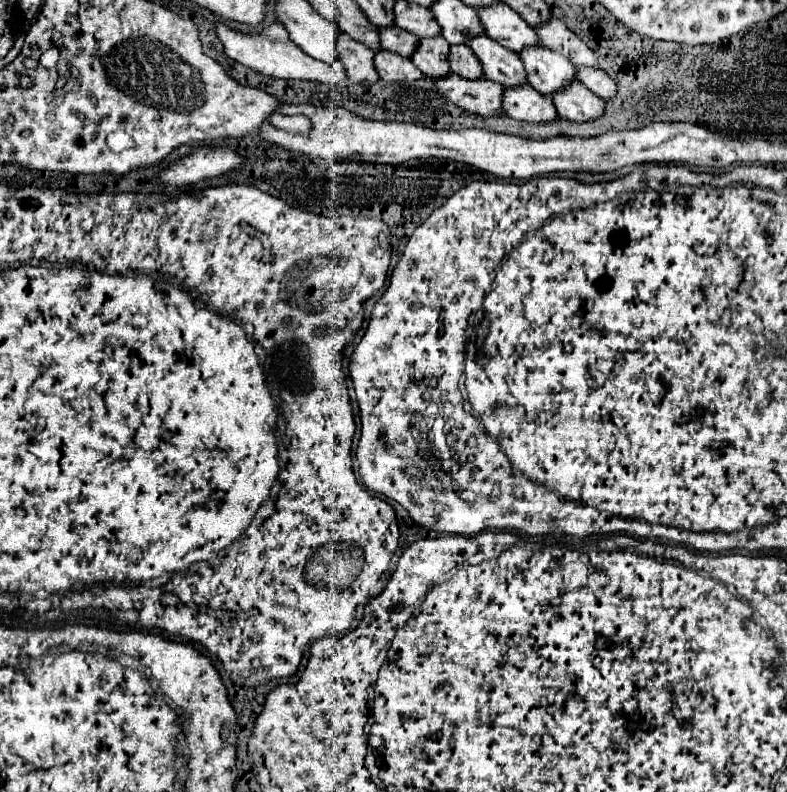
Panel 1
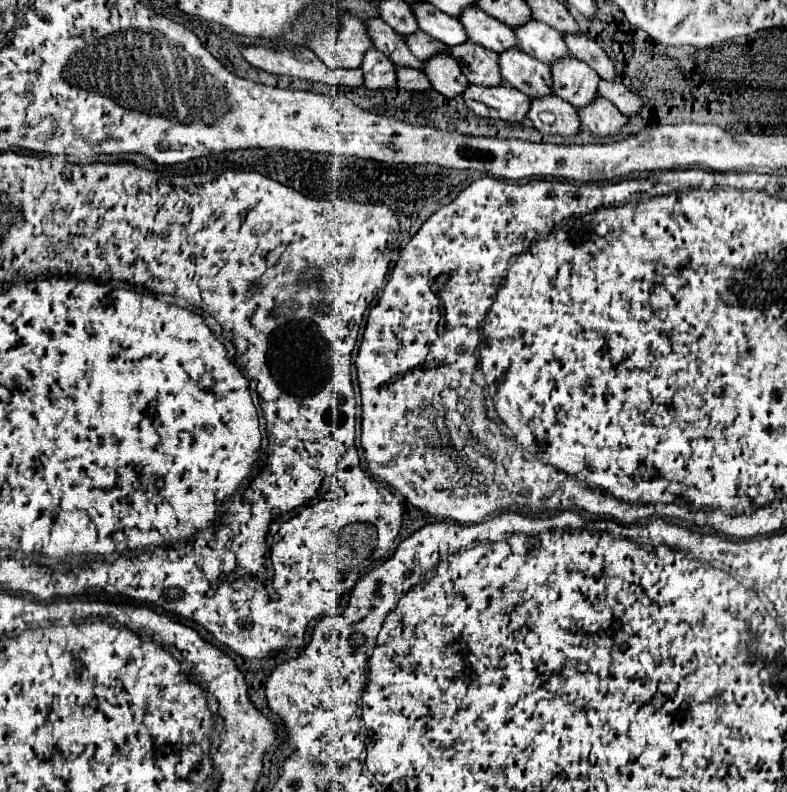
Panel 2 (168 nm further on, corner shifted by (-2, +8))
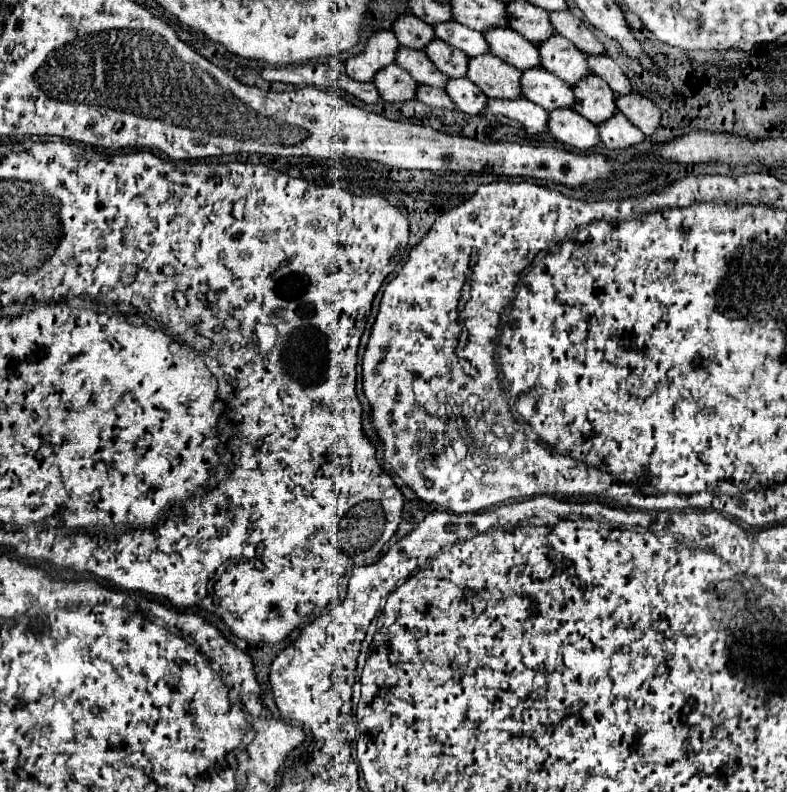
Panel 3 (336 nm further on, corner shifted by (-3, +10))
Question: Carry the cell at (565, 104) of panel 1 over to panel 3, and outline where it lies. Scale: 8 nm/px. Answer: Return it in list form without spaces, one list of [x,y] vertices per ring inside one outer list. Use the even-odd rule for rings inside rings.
[[[614,112],[606,122],[598,124],[598,132],[602,144],[610,150],[624,150],[644,140],[644,132],[638,126],[630,124],[622,112]]]

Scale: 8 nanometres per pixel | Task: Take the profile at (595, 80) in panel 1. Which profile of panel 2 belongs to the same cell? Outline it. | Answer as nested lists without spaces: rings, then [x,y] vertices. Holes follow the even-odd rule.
[[[601,80],[599,82],[599,96],[607,98],[609,102],[613,102],[617,106],[617,110],[625,116],[637,116],[643,108],[643,102],[637,94],[633,94],[627,86],[619,84],[619,82],[607,82]]]

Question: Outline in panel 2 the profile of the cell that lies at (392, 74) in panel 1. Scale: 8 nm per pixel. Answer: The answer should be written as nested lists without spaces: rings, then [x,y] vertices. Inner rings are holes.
[[[397,68],[397,80],[399,80],[399,88],[409,92],[423,92],[431,88],[431,82],[427,80],[427,76],[421,74],[419,70]]]

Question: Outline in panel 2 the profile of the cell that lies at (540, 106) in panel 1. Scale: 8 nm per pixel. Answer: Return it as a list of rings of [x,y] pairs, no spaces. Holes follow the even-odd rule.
[[[545,96],[541,100],[531,102],[531,110],[527,118],[533,122],[533,126],[539,132],[555,134],[555,136],[575,136],[581,132],[581,120],[577,114],[577,108],[573,108],[569,102],[557,96]],[[543,116],[553,116],[553,124],[547,124]]]

